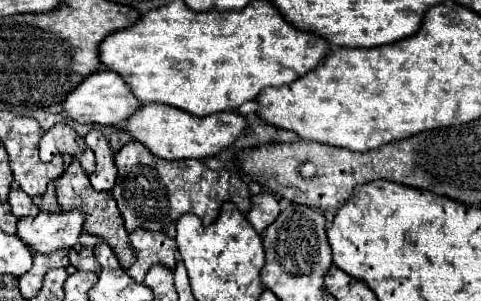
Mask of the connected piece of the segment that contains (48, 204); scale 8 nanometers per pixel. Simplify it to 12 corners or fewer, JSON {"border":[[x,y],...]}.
{"border":[[55,183],[43,195],[33,197],[41,211],[59,211]]}

